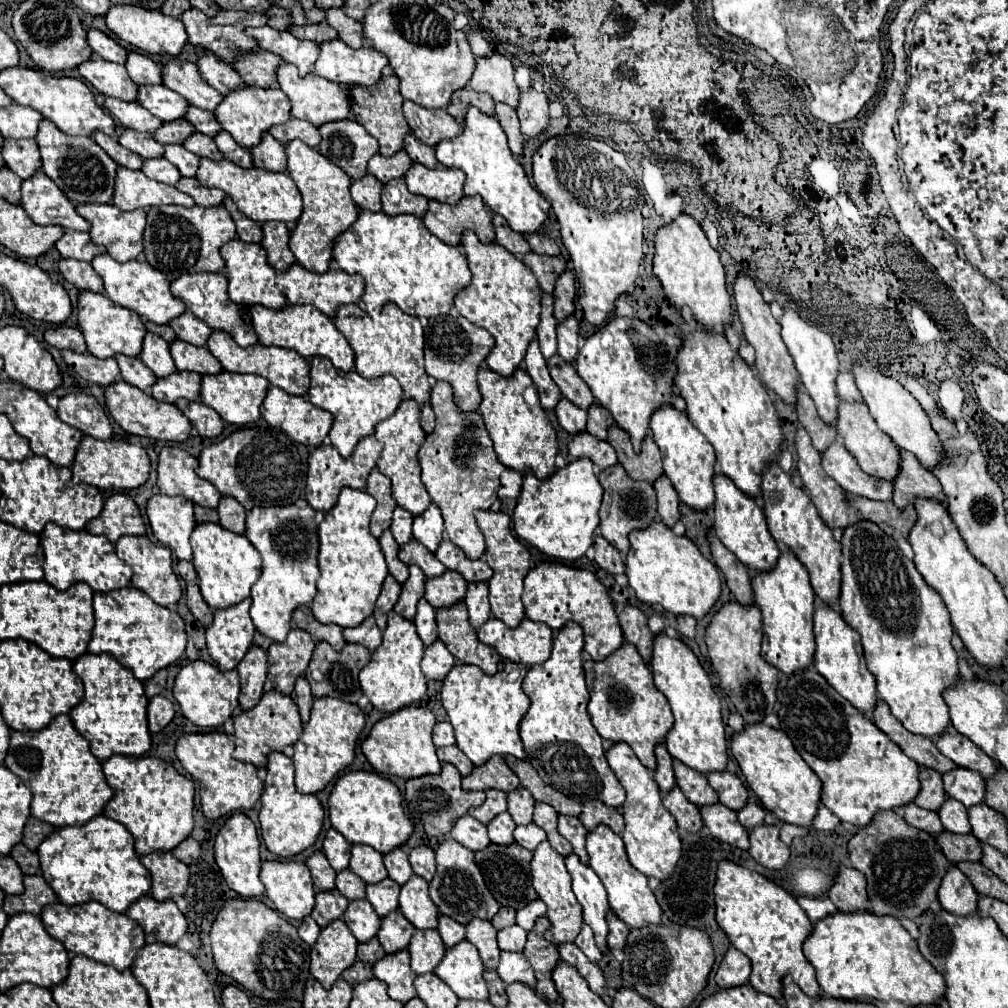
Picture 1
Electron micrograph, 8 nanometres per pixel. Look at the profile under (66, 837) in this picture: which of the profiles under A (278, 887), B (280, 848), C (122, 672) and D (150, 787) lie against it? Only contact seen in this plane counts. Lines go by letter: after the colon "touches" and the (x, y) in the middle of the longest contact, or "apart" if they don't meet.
A: apart
B: apart
C: apart
D: touches (127, 829)

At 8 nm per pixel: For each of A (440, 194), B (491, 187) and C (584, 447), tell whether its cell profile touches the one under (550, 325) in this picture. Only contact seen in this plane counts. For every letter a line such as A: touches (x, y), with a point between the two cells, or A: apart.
A: apart
B: apart
C: apart

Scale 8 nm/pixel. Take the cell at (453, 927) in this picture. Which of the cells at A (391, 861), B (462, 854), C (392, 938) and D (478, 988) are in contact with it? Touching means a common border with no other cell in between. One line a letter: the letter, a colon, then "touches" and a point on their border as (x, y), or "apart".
A: apart
B: touches (454, 919)
C: apart
D: touches (456, 943)

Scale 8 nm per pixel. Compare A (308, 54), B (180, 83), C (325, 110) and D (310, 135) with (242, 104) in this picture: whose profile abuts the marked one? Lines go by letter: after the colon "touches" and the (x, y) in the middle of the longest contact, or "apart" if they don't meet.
A: apart
B: touches (219, 103)
C: touches (287, 97)
D: touches (279, 124)

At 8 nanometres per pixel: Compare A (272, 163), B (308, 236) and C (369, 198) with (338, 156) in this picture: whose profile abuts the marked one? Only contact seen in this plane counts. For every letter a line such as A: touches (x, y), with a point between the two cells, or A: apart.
A: apart
B: touches (335, 163)
C: touches (360, 178)

